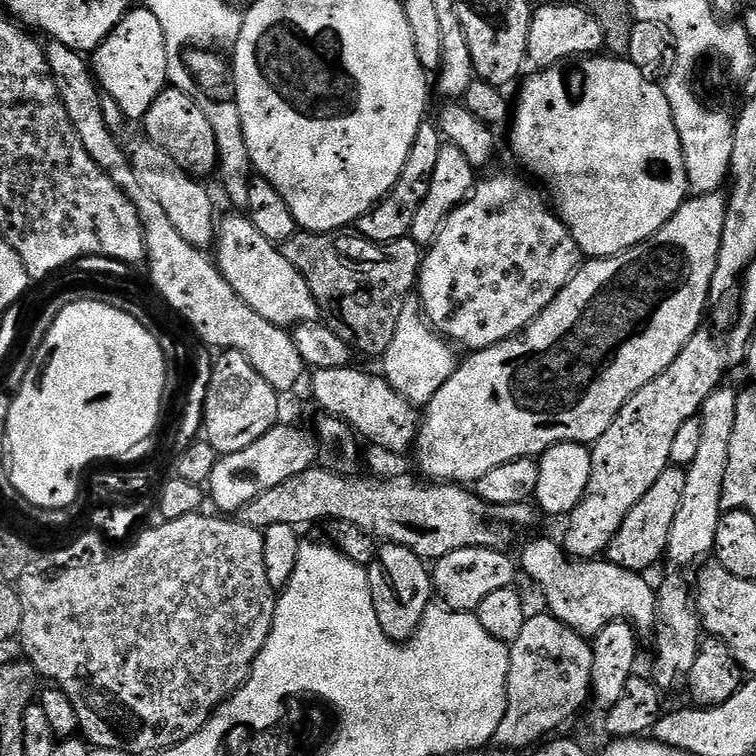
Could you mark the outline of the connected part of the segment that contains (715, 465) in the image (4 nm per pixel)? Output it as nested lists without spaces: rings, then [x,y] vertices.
[[[721,386],[716,388],[700,408],[698,417],[702,426],[702,439],[698,441],[698,455],[686,466],[686,491],[682,494],[682,506],[674,514],[674,526],[670,526],[667,563],[676,568],[699,565],[704,555],[716,547],[718,522],[722,515],[722,482],[726,476],[726,458],[730,456],[730,434],[734,432],[734,410],[737,389]]]

